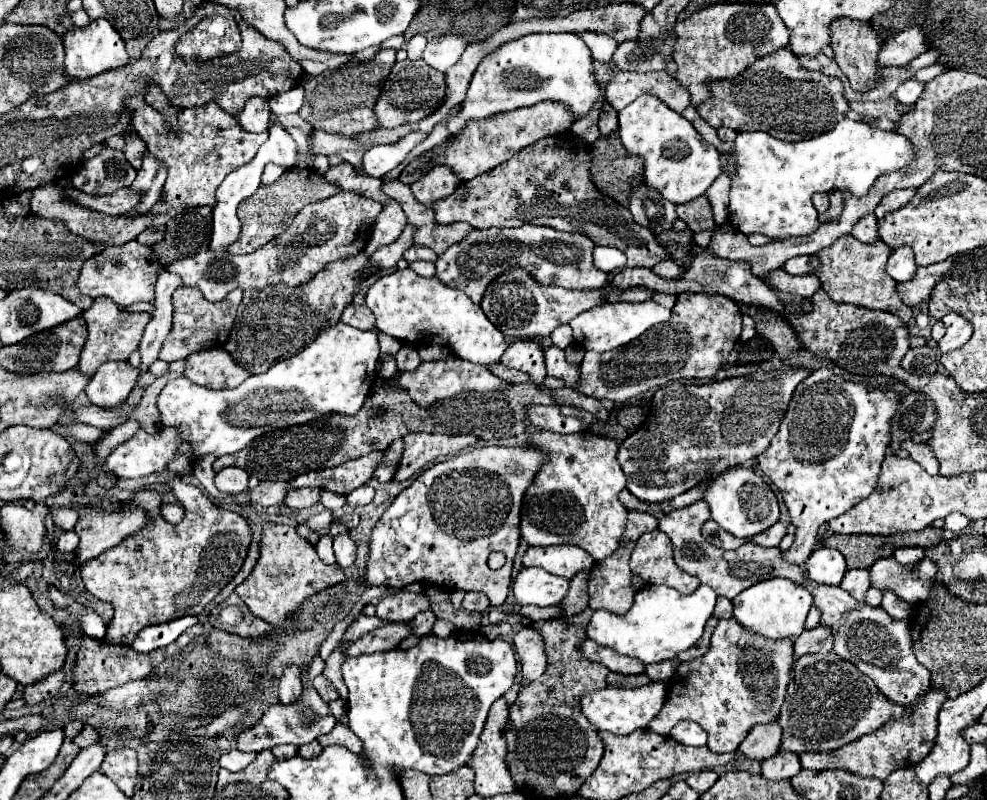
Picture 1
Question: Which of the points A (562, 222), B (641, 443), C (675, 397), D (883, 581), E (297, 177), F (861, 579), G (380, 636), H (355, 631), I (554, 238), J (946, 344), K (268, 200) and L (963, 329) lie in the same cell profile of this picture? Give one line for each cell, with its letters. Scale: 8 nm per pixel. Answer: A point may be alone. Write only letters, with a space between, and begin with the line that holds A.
A
B C
D
E K
F
G
H
I
J L

